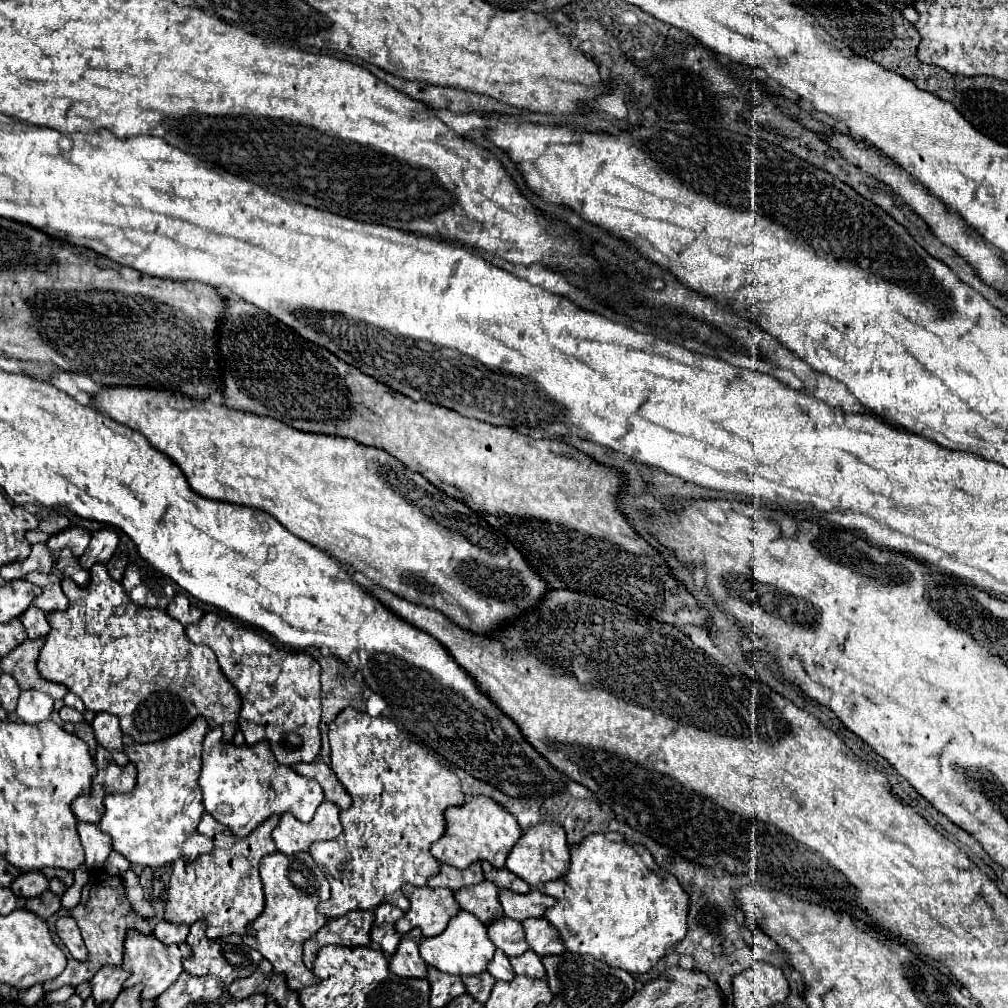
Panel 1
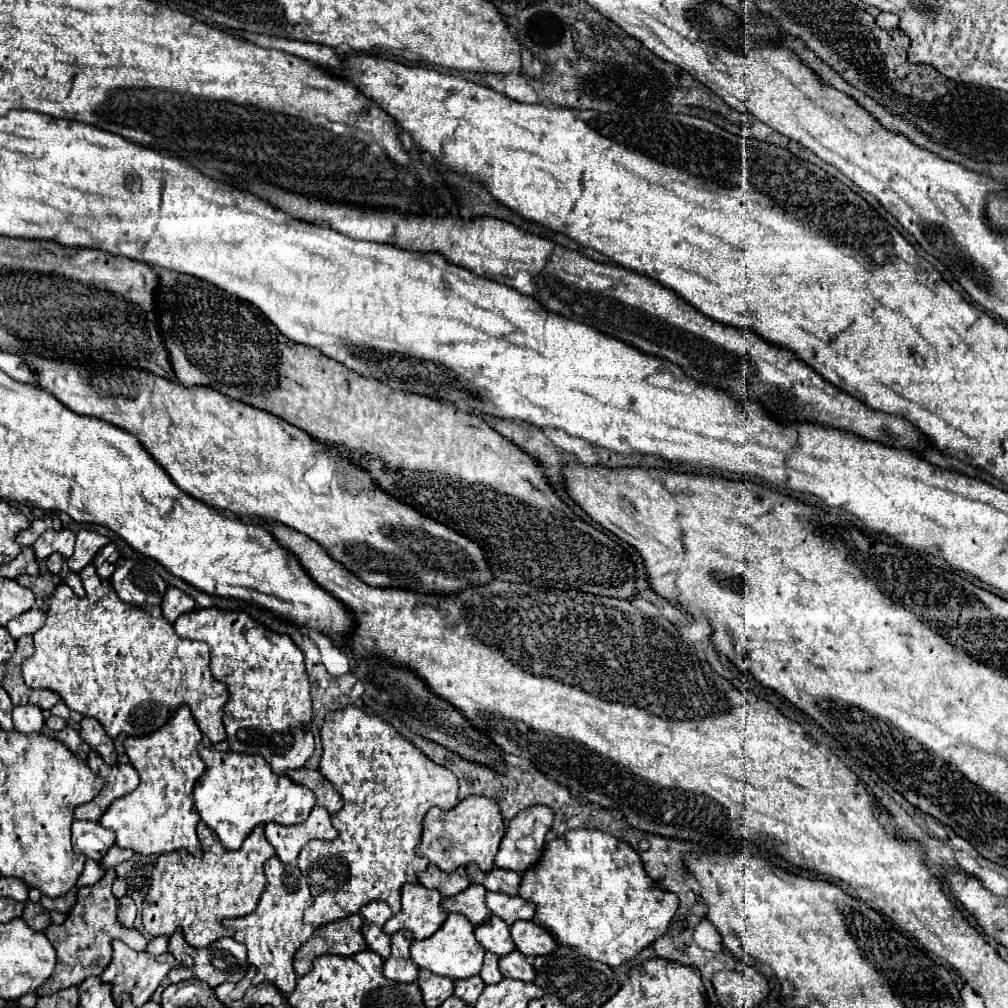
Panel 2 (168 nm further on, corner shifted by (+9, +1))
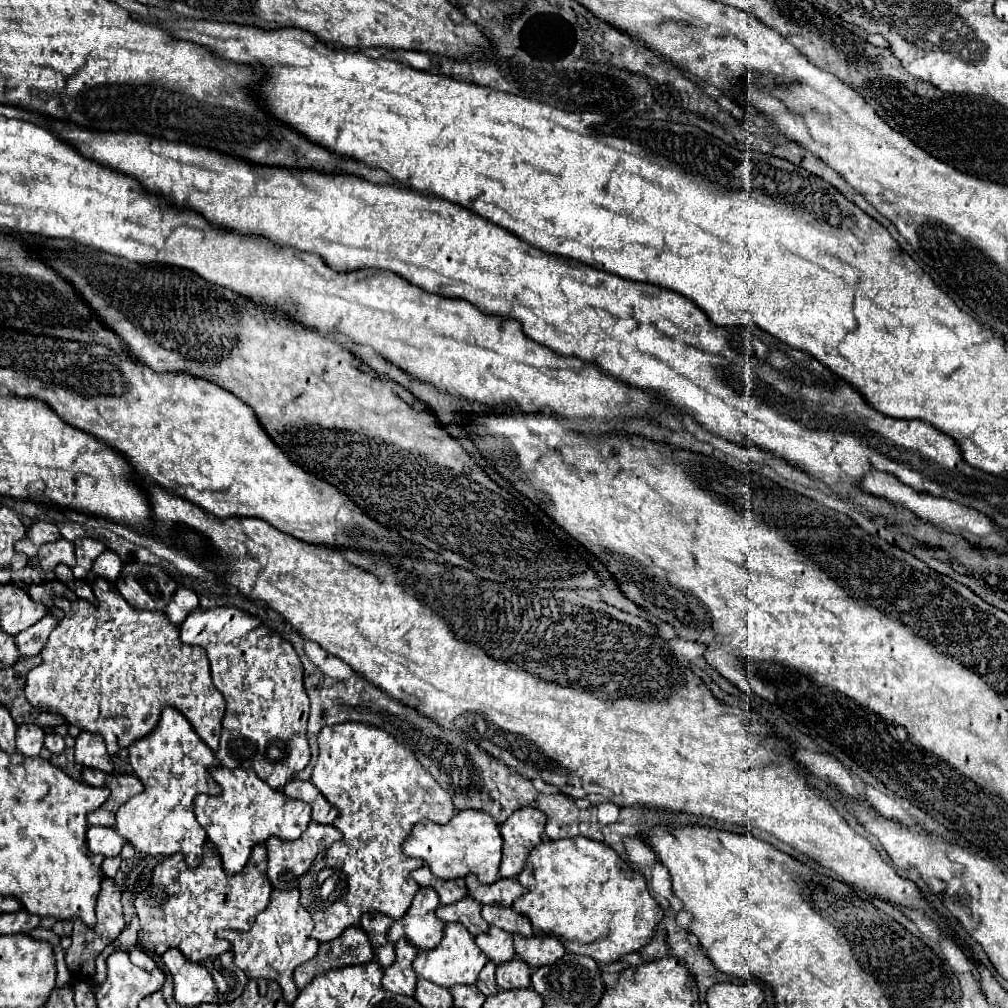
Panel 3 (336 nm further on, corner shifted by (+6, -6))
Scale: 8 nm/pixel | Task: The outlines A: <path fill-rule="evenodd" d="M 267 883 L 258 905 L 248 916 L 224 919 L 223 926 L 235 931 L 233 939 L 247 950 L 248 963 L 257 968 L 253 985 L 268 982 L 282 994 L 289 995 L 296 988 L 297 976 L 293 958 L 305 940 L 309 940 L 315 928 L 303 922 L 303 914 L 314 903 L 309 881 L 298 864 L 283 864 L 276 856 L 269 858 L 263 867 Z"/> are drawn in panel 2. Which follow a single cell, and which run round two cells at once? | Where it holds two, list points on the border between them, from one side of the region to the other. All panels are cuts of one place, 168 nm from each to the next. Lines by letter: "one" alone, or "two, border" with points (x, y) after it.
A: one

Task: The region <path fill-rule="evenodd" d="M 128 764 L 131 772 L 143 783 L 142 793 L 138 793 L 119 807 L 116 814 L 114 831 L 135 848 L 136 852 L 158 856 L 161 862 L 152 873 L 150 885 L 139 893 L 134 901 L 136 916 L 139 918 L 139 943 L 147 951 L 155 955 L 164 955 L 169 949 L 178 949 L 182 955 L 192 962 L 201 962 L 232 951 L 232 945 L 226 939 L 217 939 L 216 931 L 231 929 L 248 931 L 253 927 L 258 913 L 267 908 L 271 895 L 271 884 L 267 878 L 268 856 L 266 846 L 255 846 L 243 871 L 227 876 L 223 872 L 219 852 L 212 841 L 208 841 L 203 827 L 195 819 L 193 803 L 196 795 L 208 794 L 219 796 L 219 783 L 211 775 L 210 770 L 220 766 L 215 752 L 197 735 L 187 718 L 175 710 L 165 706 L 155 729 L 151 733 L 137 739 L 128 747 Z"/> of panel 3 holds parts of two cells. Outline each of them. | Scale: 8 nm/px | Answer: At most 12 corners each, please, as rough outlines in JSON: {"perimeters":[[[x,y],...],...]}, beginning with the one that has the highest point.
{"perimeters":[[[162,707],[131,743],[144,789],[114,831],[136,852],[198,867],[196,795],[220,766],[187,718]],[[266,846],[227,876],[163,857],[134,901],[139,943],[192,962],[232,951],[267,908]]]}

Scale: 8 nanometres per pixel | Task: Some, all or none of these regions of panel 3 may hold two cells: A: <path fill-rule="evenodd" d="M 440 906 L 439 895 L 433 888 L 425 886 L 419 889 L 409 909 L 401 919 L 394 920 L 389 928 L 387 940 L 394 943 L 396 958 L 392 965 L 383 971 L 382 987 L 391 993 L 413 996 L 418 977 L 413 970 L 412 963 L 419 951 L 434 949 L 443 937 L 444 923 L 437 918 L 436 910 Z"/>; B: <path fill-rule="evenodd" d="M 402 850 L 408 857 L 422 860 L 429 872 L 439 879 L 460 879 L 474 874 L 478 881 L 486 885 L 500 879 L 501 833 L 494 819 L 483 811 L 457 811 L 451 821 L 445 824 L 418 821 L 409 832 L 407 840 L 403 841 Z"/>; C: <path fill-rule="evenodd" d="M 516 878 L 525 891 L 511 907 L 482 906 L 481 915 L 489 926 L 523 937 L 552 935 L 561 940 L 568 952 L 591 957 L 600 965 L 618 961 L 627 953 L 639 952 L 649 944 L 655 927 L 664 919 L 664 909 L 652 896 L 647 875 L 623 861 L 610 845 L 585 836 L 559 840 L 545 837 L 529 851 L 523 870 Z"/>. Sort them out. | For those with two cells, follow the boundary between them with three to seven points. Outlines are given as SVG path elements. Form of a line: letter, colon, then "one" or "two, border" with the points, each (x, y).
A: two, border (394, 943), (402, 937), (406, 938), (420, 950)
B: one
C: two, border (510, 907), (528, 920), (535, 934)

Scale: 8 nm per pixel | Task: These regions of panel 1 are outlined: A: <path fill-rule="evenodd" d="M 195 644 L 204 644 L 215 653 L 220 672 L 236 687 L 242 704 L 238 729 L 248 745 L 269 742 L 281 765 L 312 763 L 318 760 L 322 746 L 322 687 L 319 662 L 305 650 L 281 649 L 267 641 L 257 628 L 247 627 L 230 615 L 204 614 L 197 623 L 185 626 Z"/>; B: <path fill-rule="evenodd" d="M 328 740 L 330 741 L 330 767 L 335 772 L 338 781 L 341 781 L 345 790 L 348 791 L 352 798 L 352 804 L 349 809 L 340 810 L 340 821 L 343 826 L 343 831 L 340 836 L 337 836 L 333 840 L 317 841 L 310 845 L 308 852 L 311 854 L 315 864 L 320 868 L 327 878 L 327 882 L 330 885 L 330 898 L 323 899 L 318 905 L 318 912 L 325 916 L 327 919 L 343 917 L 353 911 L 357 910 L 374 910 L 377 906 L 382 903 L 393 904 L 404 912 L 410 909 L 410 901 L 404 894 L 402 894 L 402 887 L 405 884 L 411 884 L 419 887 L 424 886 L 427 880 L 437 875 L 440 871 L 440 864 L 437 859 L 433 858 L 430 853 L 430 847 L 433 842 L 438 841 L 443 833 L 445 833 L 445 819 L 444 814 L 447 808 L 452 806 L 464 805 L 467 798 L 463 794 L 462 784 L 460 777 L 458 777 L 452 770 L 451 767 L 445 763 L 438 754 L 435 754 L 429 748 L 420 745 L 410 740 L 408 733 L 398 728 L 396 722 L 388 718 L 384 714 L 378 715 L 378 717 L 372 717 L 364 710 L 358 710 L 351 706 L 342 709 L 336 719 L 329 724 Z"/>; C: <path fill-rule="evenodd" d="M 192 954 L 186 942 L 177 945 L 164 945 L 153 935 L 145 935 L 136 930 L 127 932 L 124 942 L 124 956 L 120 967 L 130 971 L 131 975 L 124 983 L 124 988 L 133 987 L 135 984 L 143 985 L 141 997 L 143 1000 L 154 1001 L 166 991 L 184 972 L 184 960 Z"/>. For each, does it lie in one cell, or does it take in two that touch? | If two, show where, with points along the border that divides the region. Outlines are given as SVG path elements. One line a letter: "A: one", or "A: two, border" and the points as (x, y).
A: one
B: one
C: one

